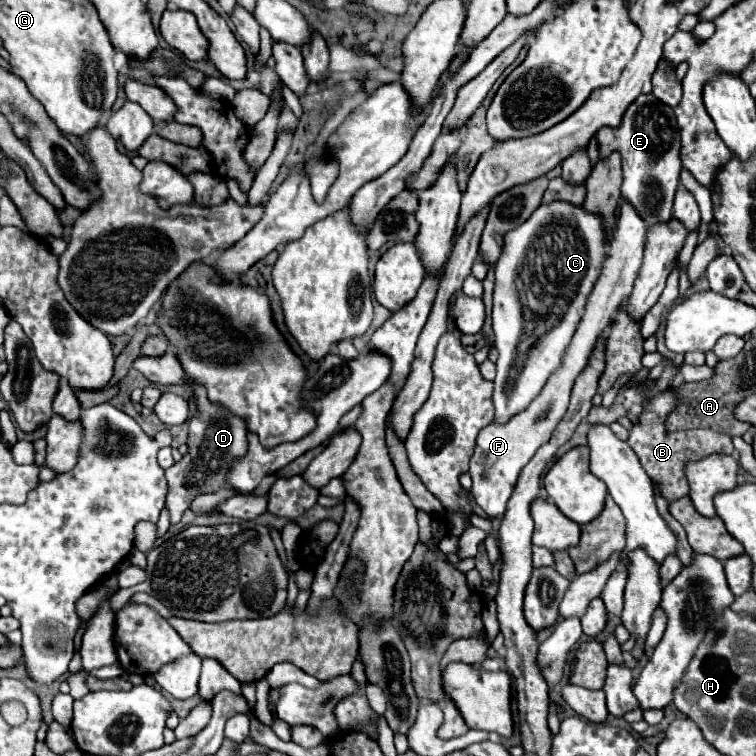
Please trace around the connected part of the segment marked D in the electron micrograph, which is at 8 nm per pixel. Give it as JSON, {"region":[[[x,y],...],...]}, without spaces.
{"region":[[[194,386],[196,414],[190,418],[190,434],[188,434],[188,454],[182,456],[172,468],[166,470],[168,494],[166,508],[170,512],[170,524],[178,524],[184,510],[190,508],[192,500],[200,494],[216,492],[224,486],[228,466],[234,458],[246,452],[246,422],[244,418],[232,414],[222,404],[214,404],[206,396],[204,386]]]}

